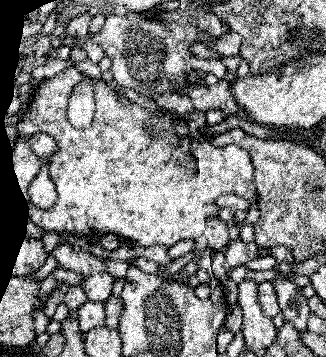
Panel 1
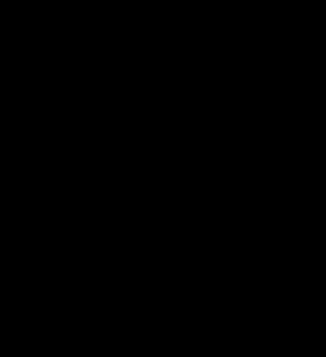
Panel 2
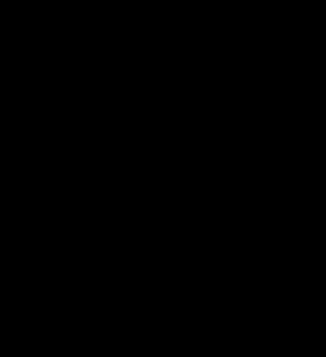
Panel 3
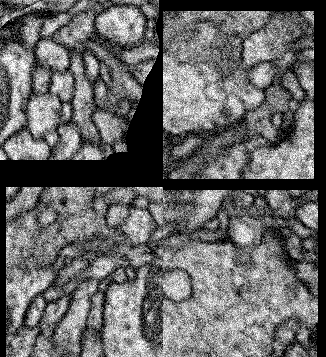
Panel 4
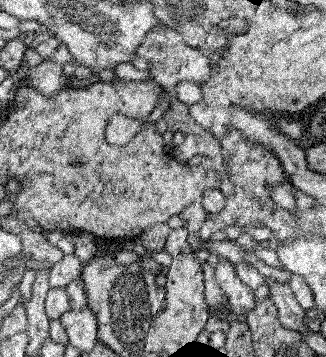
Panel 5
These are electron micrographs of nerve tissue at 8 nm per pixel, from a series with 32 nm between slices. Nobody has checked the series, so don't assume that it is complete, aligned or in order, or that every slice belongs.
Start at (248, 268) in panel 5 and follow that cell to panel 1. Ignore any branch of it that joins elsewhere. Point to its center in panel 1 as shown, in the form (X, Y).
(267, 298)

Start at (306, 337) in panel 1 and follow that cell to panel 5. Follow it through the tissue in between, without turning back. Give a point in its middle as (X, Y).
(314, 341)

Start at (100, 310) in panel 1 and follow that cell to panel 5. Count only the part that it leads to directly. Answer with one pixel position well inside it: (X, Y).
(57, 304)

